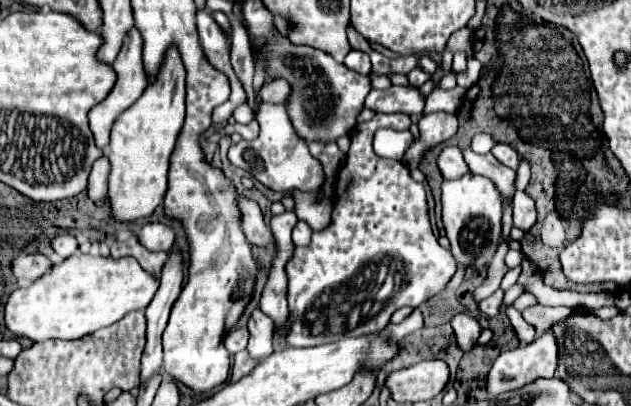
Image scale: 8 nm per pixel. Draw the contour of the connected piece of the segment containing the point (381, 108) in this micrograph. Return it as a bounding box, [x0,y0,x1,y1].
[365,85,425,115]

